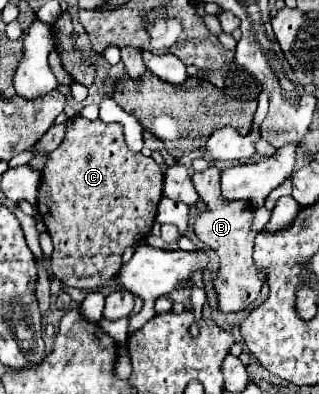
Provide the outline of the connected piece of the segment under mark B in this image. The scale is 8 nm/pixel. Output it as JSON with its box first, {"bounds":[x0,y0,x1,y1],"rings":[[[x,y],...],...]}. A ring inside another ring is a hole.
{"bounds":[193,166,265,312],"rings":[[[209,166],[207,170],[193,174],[193,186],[199,192],[201,200],[207,204],[207,212],[195,220],[195,234],[201,242],[205,242],[211,250],[215,250],[221,258],[219,274],[215,276],[213,284],[219,294],[219,310],[223,312],[237,312],[245,306],[253,304],[261,284],[265,282],[265,274],[255,266],[253,254],[253,240],[255,232],[251,230],[253,210],[247,202],[221,202],[219,196],[219,168]]]}

